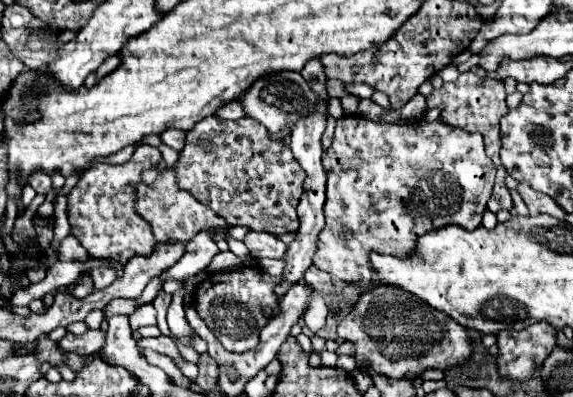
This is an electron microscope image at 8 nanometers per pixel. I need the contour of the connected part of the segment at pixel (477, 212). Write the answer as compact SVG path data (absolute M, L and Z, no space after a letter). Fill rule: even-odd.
M342 117L336 121L336 135L334 141L330 145L330 149L324 151L322 155L324 159L324 169L328 173L328 185L326 185L326 207L324 207L324 215L326 215L326 227L322 229L320 237L318 237L318 249L314 255L314 267L338 277L344 283L358 283L358 287L362 287L364 291L370 289L370 279L374 277L374 269L370 267L370 253L376 251L380 255L398 255L400 259L408 259L410 255L414 255L416 245L418 245L418 237L442 229L446 225L462 225L466 229L476 229L482 221L482 213L486 209L486 203L490 199L492 187L494 187L494 177L496 177L496 167L492 163L492 159L486 155L484 151L484 143L482 143L482 135L478 133L468 133L462 131L458 127L450 127L446 123L440 121L414 121L408 125L398 125L398 123L376 123L376 121L368 121L364 117ZM354 147L356 147L356 169L350 169L348 161L342 161L342 157L346 155L354 155Z

